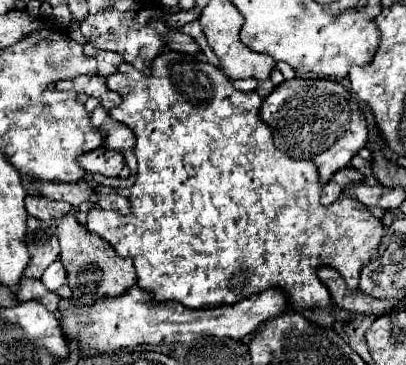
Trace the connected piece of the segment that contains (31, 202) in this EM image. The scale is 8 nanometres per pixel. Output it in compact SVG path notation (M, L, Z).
M27 197L25 207L27 207L27 213L31 217L37 217L41 221L51 221L51 219L57 219L57 217L63 217L63 215L71 213L69 203L49 201L47 197Z

